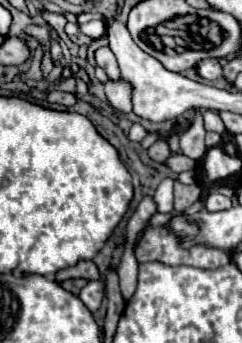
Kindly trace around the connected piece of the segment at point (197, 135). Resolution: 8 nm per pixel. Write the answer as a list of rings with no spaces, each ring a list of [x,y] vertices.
[[[201,111],[195,113],[195,119],[191,127],[181,135],[181,153],[199,161],[205,157],[207,147],[205,147],[205,127],[203,127],[203,115]]]

